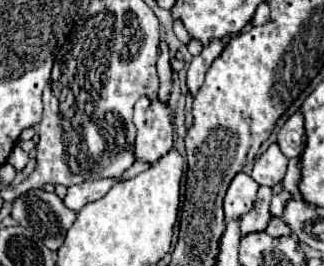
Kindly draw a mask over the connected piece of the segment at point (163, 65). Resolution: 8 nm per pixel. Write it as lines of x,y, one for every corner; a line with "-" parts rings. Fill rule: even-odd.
161,43
161,57
157,61
157,71
159,71
159,79
161,79
159,101
165,103
169,99
169,93
171,93
171,65
169,65
169,53
167,53
165,43

